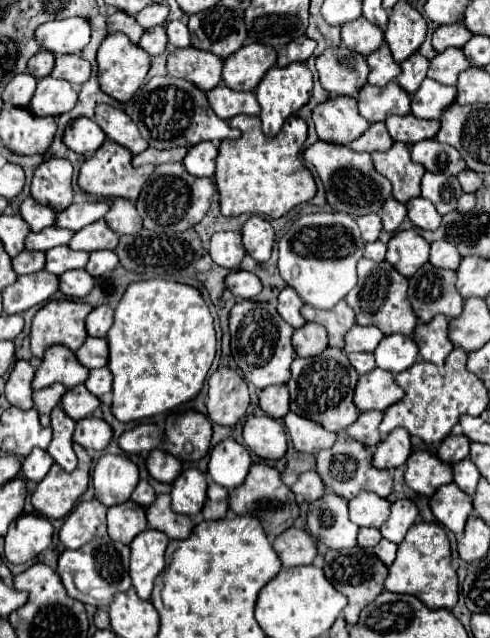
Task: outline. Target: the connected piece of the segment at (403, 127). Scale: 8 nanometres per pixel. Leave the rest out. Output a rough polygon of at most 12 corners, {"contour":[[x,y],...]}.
{"contour":[[391,115],[387,125],[393,141],[413,145],[433,139],[439,121]]}

